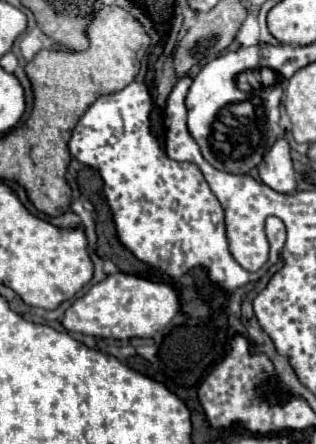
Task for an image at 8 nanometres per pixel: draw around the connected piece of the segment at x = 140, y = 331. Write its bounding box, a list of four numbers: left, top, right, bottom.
[63,272,181,338]

